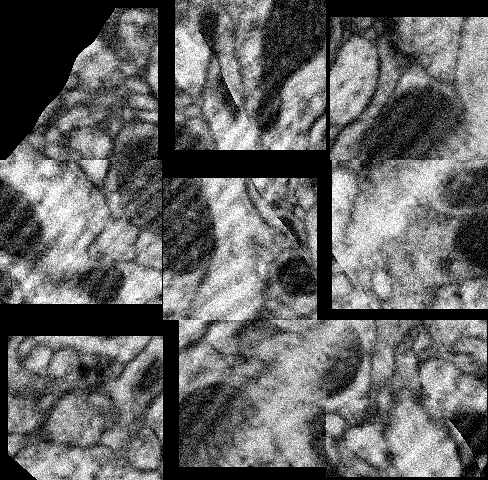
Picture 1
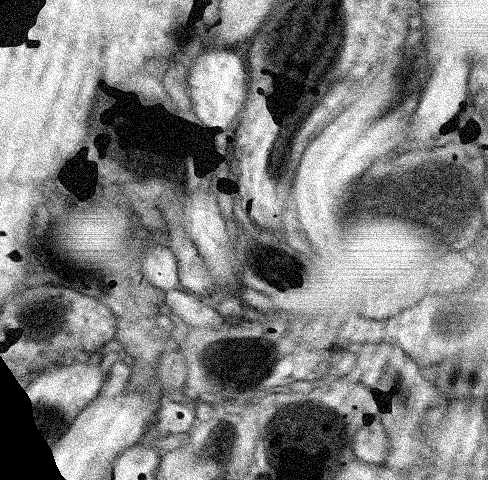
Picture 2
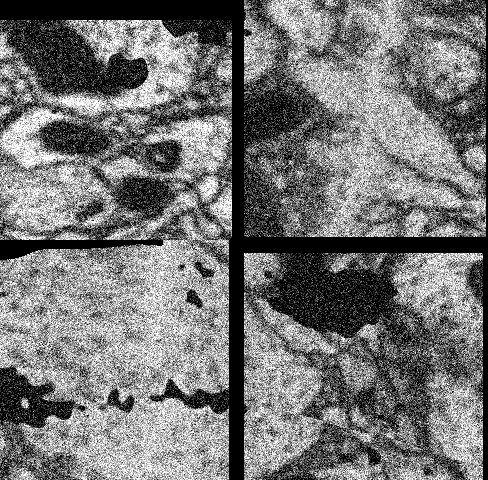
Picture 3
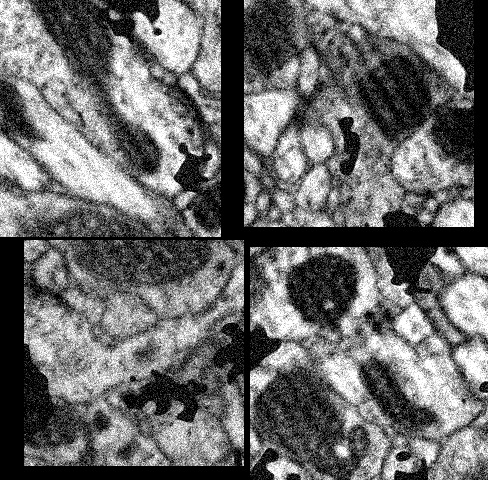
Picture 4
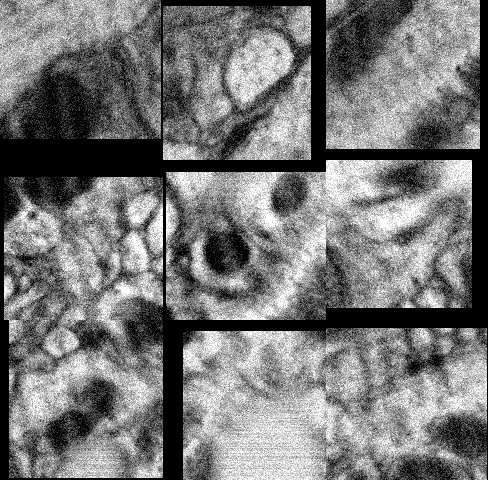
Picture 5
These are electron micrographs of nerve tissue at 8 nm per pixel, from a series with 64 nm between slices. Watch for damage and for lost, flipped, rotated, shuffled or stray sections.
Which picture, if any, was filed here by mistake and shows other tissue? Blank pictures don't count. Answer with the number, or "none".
3

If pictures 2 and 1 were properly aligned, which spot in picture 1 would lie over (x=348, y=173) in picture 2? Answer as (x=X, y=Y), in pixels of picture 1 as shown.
(x=209, y=182)

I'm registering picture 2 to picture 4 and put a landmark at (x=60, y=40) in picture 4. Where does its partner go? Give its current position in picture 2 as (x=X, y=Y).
(x=334, y=39)

